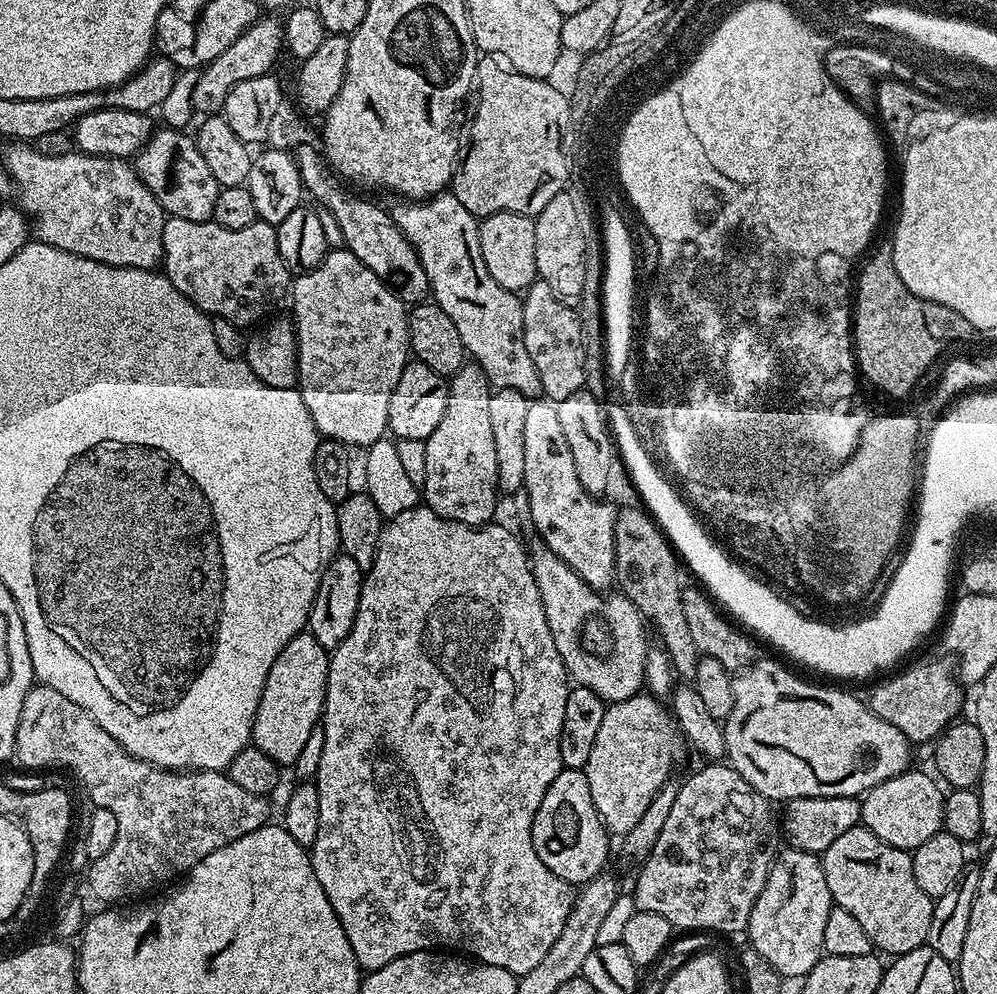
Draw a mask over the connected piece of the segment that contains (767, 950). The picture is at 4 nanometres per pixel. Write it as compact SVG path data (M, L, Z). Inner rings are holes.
M785 847L777 851L766 884L762 886L762 894L758 894L754 910L750 910L747 943L758 950L758 954L762 954L762 958L766 958L766 962L770 962L770 966L774 966L781 977L803 978L819 962L824 952L822 938L826 931L826 918L830 918L832 907L832 895L830 886L826 886L821 857Z

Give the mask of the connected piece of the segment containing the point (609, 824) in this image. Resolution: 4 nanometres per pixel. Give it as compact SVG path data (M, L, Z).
M637 694L626 698L625 700L618 700L609 703L604 710L604 717L602 718L602 727L598 729L598 735L594 738L594 747L590 749L590 762L586 762L586 766L582 770L582 774L588 779L588 798L594 802L594 806L600 815L599 823L603 824L612 834L623 834L628 832L638 823L638 818L642 818L642 814L646 814L646 806L650 806L650 798L654 798L654 794L658 794L660 787L667 782L673 775L672 767L676 764L676 759L680 756L680 744L682 745L682 736L678 731L675 719L670 715L669 709L664 708L659 699L651 694Z

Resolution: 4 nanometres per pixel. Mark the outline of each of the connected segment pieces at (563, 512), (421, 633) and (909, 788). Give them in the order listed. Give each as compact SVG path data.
M536 398L529 403L522 438L526 442L522 492L528 498L531 527L536 527L540 535L537 537L544 545L558 554L558 558L562 558L562 562L566 562L566 566L578 573L591 588L611 589L616 579L615 520L618 508L607 504L607 499L590 495L578 480L574 454L570 454L566 434L562 434L553 401Z
M417 506L406 510L405 513L391 517L383 525L378 542L378 550L371 568L367 569L362 594L358 598L358 614L354 618L354 626L350 626L350 634L342 638L338 647L331 649L328 657L328 685L322 723L325 728L325 741L322 747L322 758L318 761L318 770L314 783L318 790L318 838L314 838L310 855L314 874L318 882L322 882L322 890L326 890L326 898L330 898L330 906L334 906L334 914L338 914L338 922L342 922L342 930L346 930L346 938L350 942L350 950L354 950L354 958L361 969L373 972L386 962L394 962L394 958L405 956L411 952L427 952L429 950L459 950L469 957L475 958L481 964L502 966L502 970L510 970L513 976L519 978L526 975L546 954L550 954L550 946L554 946L566 917L570 915L572 903L576 900L573 885L567 880L558 878L556 872L548 869L542 862L538 850L534 850L532 841L532 823L538 806L542 806L542 798L546 798L550 782L558 778L564 768L562 754L560 753L560 735L562 734L562 717L566 715L566 698L570 687L568 671L564 669L562 654L558 654L558 646L554 646L554 634L550 634L550 625L546 622L546 610L542 610L542 602L538 594L538 586L534 582L532 561L527 547L520 545L520 540L508 528L503 528L497 522L482 524L480 527L464 525L462 522L444 520L434 510Z
M909 770L871 788L862 797L863 827L895 848L914 850L922 846L926 838L941 831L944 823L945 793L940 792L941 785L933 780L924 772Z

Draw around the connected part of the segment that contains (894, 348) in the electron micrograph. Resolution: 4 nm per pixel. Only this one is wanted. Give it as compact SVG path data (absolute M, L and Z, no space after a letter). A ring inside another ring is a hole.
M884 242L880 252L874 252L863 261L864 269L862 264L854 280L854 315L851 317L854 359L859 375L863 379L865 376L878 391L890 396L908 396L917 391L919 380L929 375L928 367L935 365L942 353L924 329L916 295L906 290L906 282L898 278L891 243Z

